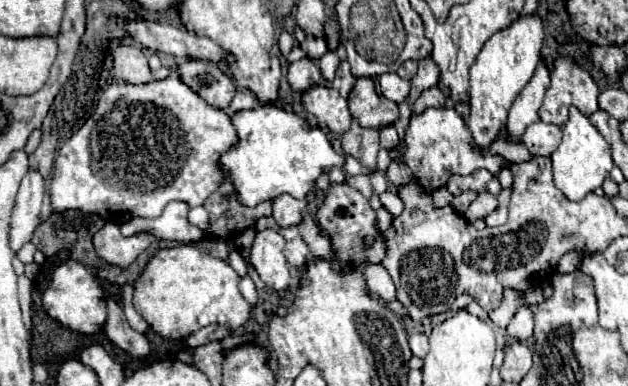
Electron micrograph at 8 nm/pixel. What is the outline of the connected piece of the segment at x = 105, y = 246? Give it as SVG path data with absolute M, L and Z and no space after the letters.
M105 224L95 236L93 236L93 244L95 244L95 252L99 254L99 258L103 258L105 262L117 266L117 268L127 268L131 266L137 256L153 242L155 238L151 234L135 234L131 238L121 236L119 226L117 224Z

